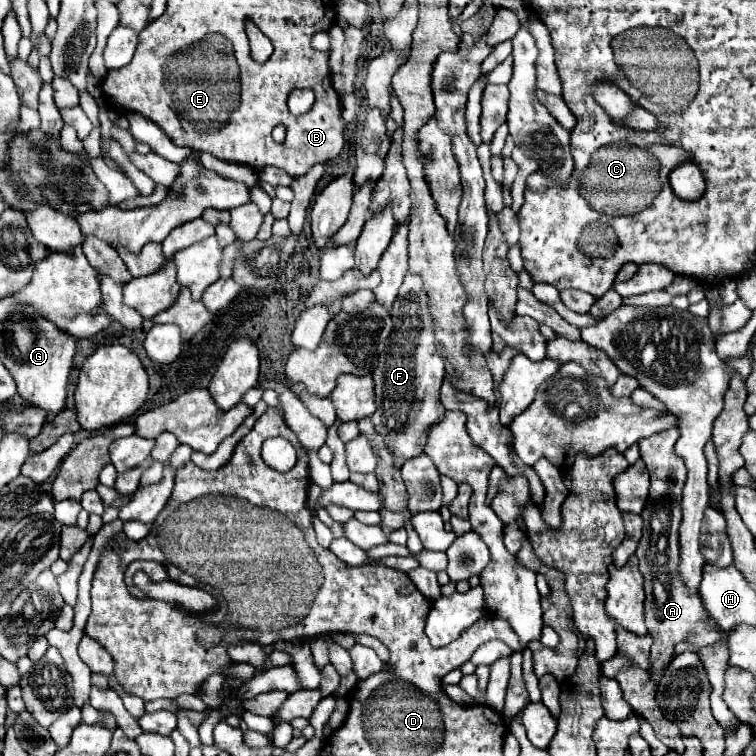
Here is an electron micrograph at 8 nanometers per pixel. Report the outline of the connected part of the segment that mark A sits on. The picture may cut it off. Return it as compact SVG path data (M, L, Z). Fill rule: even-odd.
M671 427L657 435L639 441L641 459L645 461L649 475L651 475L651 489L645 509L641 511L643 517L643 537L635 551L639 559L639 571L645 579L645 625L649 635L653 637L651 645L651 667L655 663L667 663L673 659L671 651L673 645L679 641L695 643L697 647L713 645L719 641L721 633L717 623L709 617L707 609L703 607L699 595L691 591L679 573L679 525L681 525L681 491L687 479L687 469L681 457L675 455L673 445L679 437L679 429Z

